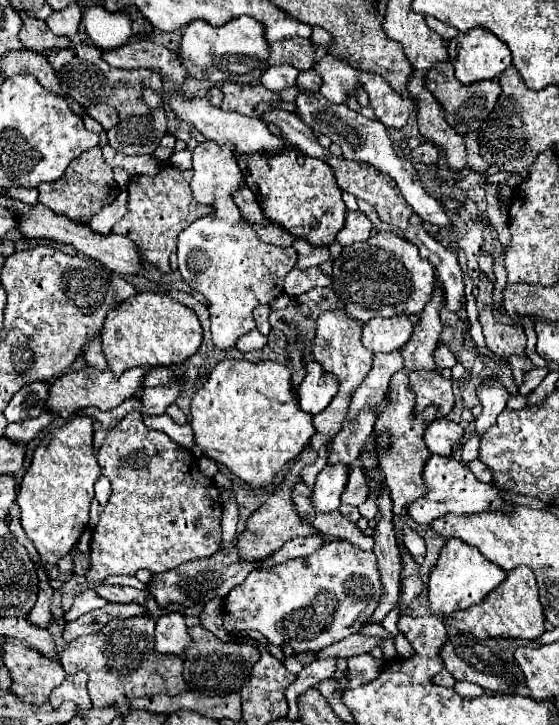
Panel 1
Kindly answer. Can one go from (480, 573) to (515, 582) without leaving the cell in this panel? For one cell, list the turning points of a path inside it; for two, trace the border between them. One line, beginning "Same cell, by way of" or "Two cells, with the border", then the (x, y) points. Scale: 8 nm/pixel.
Two cells, with the border (446, 616), (450, 616), (453, 612), (465, 611), (470, 607), (481, 605), (486, 600), (486, 597), (491, 595), (492, 591), (506, 580), (507, 572)

